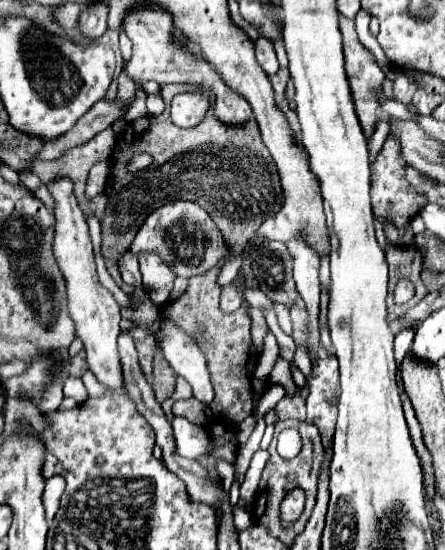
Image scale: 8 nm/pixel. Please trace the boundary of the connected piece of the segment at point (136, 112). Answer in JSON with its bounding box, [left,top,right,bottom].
[125,86,147,124]

